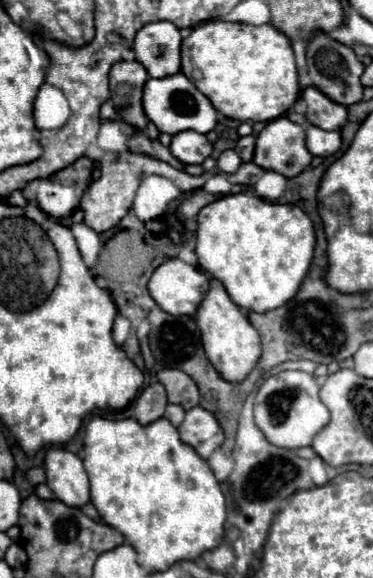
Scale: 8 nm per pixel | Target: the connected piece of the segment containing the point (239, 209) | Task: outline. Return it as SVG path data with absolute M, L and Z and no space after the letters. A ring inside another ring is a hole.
M250 193L226 195L206 205L198 213L196 239L198 239L196 257L198 257L200 269L210 273L214 279L218 279L236 305L256 313L278 309L296 297L302 285L302 279L310 269L310 263L314 257L314 245L316 245L312 221L298 205L270 203Z

